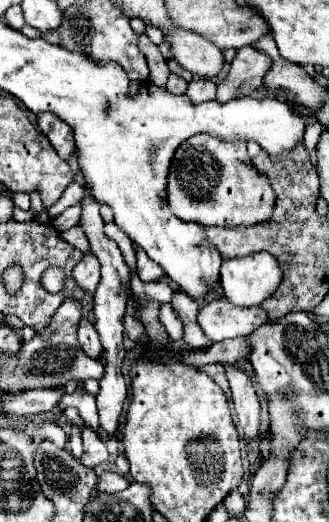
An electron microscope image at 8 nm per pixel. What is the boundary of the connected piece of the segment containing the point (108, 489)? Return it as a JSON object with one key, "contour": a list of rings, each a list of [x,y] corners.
{"contour":[[[104,472],[98,476],[98,490],[100,492],[116,494],[116,492],[122,492],[124,488],[128,488],[128,482],[124,476],[120,476],[116,472]]]}

